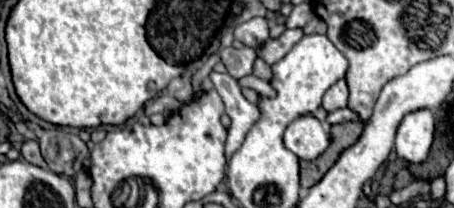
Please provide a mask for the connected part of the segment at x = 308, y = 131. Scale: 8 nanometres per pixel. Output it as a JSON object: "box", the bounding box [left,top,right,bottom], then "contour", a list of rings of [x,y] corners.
{"box":[284,115,330,161],"contour":[[[302,115],[288,125],[284,133],[284,143],[300,159],[310,161],[324,153],[330,143],[330,135],[328,129],[314,115]]]}

